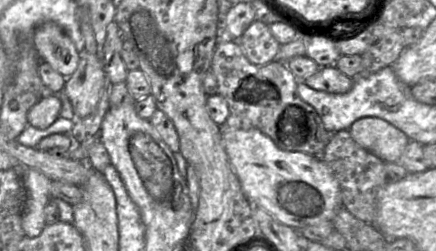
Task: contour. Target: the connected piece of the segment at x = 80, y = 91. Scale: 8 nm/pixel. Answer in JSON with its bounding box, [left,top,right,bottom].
[64,51,107,119]

